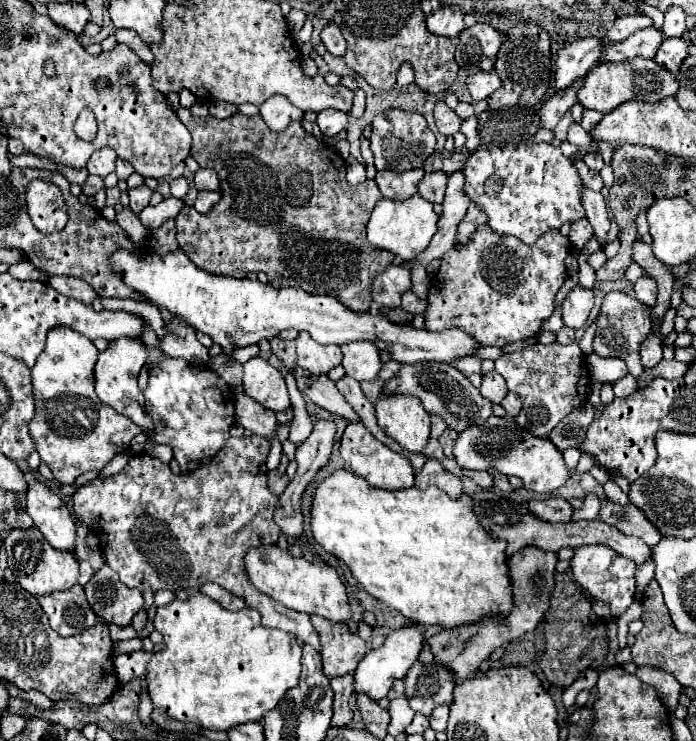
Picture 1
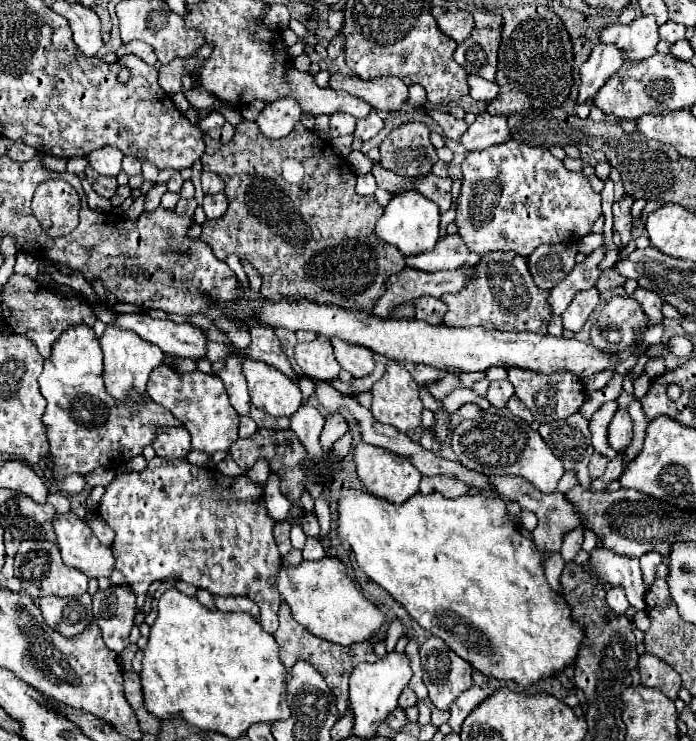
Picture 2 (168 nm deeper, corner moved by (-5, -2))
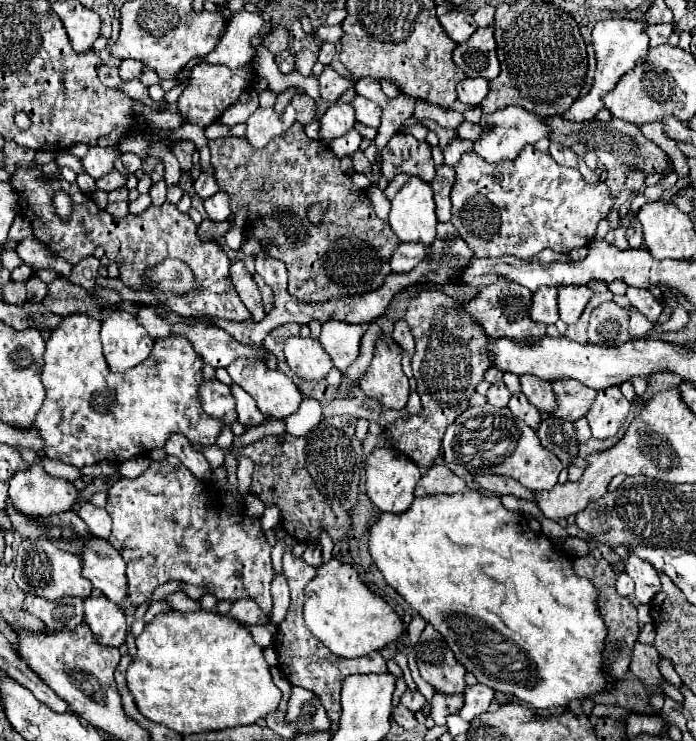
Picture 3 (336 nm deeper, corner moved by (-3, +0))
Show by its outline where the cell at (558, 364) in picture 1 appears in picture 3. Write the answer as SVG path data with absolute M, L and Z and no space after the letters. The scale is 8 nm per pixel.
M519 376L521 378L521 392L533 402L541 412L551 412L555 404L555 394L551 394L551 384L539 380L535 376Z

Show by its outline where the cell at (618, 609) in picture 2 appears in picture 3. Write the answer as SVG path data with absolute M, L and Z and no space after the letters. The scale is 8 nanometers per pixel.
M619 574L619 578L617 578L617 590L619 590L619 594L623 594L623 596L633 596L633 580L631 580L631 576L629 574Z

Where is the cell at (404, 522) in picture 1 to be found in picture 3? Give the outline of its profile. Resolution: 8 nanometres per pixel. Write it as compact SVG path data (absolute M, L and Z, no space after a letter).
M465 488L463 492L449 494L449 496L439 494L439 496L415 498L411 508L403 514L381 514L379 522L375 522L371 528L369 552L373 556L373 562L385 576L387 584L393 586L417 614L421 614L429 624L433 624L441 632L441 636L453 650L457 662L461 662L469 672L473 672L477 682L497 692L517 696L521 702L527 702L533 708L561 708L561 706L567 708L571 700L593 698L597 694L607 694L613 690L613 678L605 670L605 662L603 662L603 650L605 650L603 644L607 636L607 626L599 614L597 588L591 584L591 580L575 574L573 558L567 552L557 550L545 534L533 532L529 528L529 522L521 514L503 508L499 496Z

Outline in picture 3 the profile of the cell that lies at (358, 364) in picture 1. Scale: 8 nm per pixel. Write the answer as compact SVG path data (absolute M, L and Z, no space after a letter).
M327 320L321 332L323 336L319 336L319 342L323 350L331 356L335 368L339 368L341 372L347 370L349 364L359 356L363 328L359 324Z

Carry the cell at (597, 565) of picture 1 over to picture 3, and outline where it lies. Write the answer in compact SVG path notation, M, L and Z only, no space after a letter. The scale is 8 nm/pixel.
M629 556L625 562L627 574L631 574L635 588L637 588L637 602L647 604L655 594L659 594L661 590L661 580L659 580L659 572L645 560Z

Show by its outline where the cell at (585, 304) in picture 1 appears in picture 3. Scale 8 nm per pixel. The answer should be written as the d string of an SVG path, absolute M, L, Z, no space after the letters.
M559 286L557 288L557 302L559 302L559 318L565 324L575 324L591 300L593 290L587 286Z

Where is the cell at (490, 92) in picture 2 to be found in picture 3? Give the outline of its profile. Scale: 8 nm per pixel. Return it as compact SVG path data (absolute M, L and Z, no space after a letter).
M465 78L457 86L459 102L469 106L479 106L481 100L487 96L487 92L489 92L489 84L485 78Z

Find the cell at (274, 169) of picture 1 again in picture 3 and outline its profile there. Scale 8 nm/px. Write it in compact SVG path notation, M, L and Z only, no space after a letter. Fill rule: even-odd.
M295 122L283 136L273 138L263 148L253 148L245 138L217 138L209 140L211 166L215 170L215 180L219 190L231 196L231 208L237 212L239 206L249 206L249 218L245 228L251 230L259 240L263 250L281 260L289 270L287 292L301 302L327 302L327 298L341 298L343 294L363 294L375 290L391 274L389 260L399 246L399 238L391 228L377 218L371 200L365 190L360 190L351 178L341 172L339 158L333 150L319 140L311 140L299 122ZM315 202L329 202L323 224L313 226L307 218L307 206Z

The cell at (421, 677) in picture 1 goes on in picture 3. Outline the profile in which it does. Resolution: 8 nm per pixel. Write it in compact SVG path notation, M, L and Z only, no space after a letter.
M427 624L417 642L417 664L421 678L443 694L463 694L465 668L455 660L441 634Z

